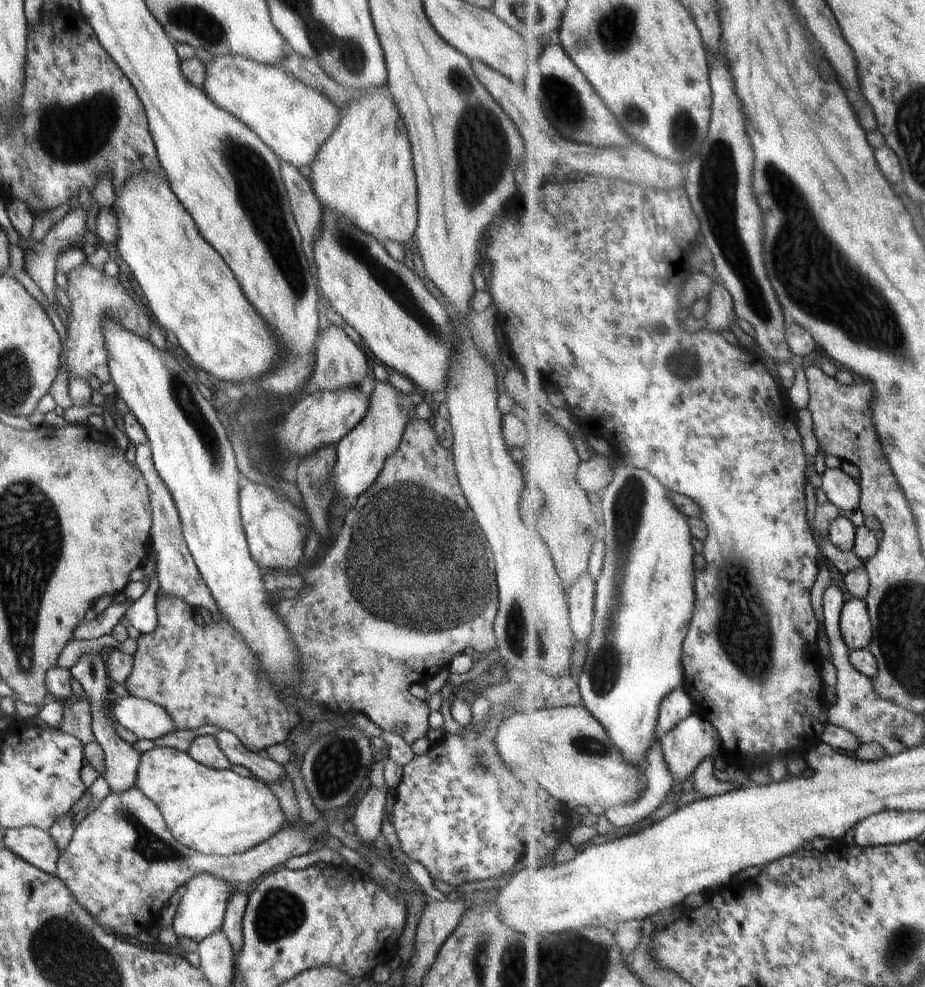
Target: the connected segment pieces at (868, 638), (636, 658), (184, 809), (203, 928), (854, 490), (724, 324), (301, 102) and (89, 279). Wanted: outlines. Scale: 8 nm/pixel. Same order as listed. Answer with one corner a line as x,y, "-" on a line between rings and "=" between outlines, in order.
858,597
850,599
843,610
841,627
852,651
868,649
874,640
875,628
867,601
=
619,467
617,475
612,484
601,494
600,514
602,518
601,539
606,543
605,563
602,574
597,580
596,591
596,614
593,633
588,642
588,655
583,671
577,678
583,694
583,703
591,710
600,722
609,730
609,734
615,743
621,748
625,760
628,759
633,765
638,765
641,770
648,766
647,754
652,745
659,738
659,718
663,708
663,702
680,686
684,687
686,682
686,670
684,668
683,656
685,653
685,642
691,632
691,624
695,617
697,599
697,570
695,566
694,535
691,529
690,518
679,509
673,501
672,492
656,478
649,470
634,467
=
172,747
141,754
137,766
141,793
162,813
176,840
205,855
230,856
248,852
281,831
287,816
278,797
264,781
246,778
232,769
213,769
=
208,873
193,876
181,890
181,899
173,919
173,930
178,938
186,936
196,942
203,941
209,934
215,933
223,925
228,899
240,885
232,885
=
842,467
839,469
827,469
822,476
823,486
821,496
832,501
842,510
861,510
863,490
858,483
=
720,280
713,288
713,293
709,301
709,310
706,314
707,327
706,329
715,333
730,330
730,326
736,322
735,298
726,285
=
225,54
204,62
203,91
216,106
241,120
272,149
279,160
297,169
310,166
319,148
334,132
342,109
320,91
296,80
281,67
261,65
250,59
=
88,262
68,271
66,278
68,287
65,292
70,301
70,315
67,316
66,340
61,344
59,366
67,369
69,382
73,378
81,378
89,384
88,376
96,376
102,384
111,382
103,333
104,321
106,318
114,319
127,331
132,331
132,334
148,339
152,320
146,313
147,308
137,294
133,297
124,289
119,279
106,275

